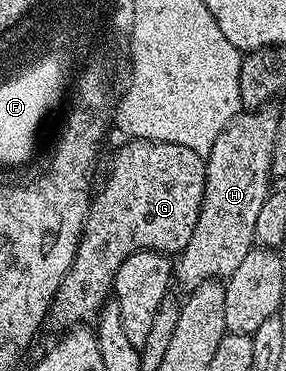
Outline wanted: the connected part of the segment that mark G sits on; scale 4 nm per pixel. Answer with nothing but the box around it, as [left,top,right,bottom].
[47,138,206,332]

